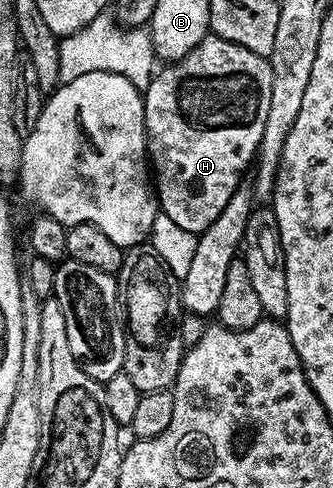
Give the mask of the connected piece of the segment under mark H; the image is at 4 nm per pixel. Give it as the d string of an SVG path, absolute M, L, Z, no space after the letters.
M215 36L203 38L184 58L180 58L174 64L165 65L163 69L153 73L152 83L148 85L147 90L143 91L144 134L148 138L148 157L150 170L154 175L154 193L163 214L170 216L170 220L174 220L174 224L186 228L186 232L194 232L198 236L203 230L210 228L210 224L214 224L214 220L218 220L222 208L226 208L230 196L234 196L234 192L245 181L246 175L253 165L256 150L259 149L262 140L262 128L266 128L266 116L270 116L272 69L265 55L255 54L230 40L222 40Z

